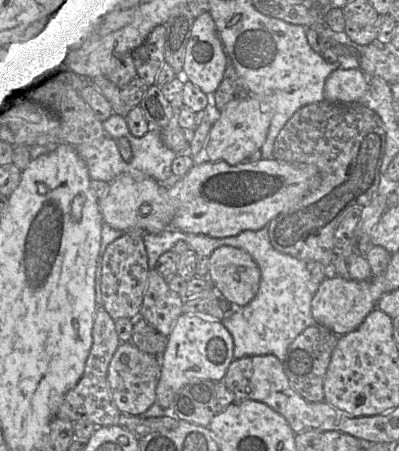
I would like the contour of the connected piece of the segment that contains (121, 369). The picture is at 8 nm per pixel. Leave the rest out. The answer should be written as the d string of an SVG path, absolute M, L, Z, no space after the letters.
M121 342L108 367L108 384L112 399L122 414L141 416L156 403L156 387L161 372L161 356L138 349L131 342Z

